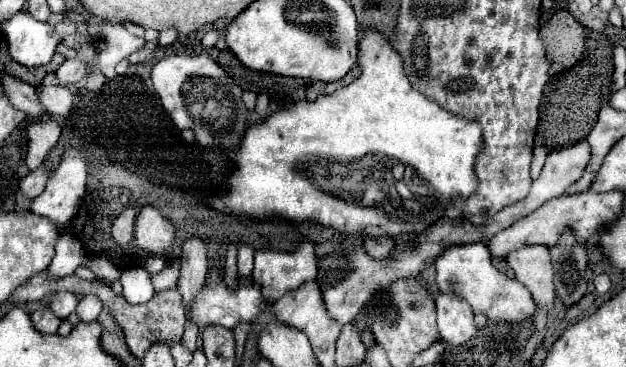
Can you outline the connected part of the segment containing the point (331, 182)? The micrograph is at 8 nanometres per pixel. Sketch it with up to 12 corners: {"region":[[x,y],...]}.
{"region":[[363,28],[359,78],[251,124],[219,212],[423,232],[481,126]]}

